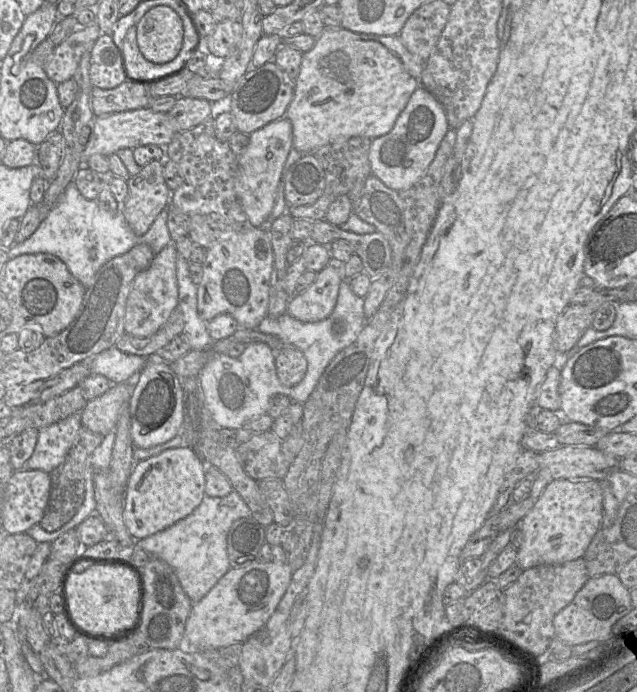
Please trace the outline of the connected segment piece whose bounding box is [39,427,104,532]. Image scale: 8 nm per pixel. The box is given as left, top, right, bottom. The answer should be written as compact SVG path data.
M81 427L64 462L50 473L51 491L45 514L39 525L47 532L60 529L78 512L85 495L85 469L90 467L91 456L104 436Z

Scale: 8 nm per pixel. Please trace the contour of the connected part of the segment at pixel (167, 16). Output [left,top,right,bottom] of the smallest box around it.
[136,6,183,64]

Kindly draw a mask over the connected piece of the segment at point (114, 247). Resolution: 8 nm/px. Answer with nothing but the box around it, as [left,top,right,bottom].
[6,182,172,288]

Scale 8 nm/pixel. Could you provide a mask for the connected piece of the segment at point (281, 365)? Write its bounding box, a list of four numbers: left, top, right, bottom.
[275,346,307,387]

